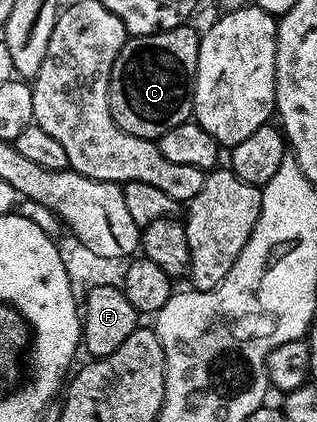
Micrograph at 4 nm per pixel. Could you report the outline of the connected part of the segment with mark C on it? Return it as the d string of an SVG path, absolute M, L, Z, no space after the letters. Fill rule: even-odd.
M185 25L169 31L159 31L153 35L138 35L125 42L124 48L120 50L114 61L114 69L110 73L108 86L110 113L123 131L143 139L156 141L162 133L189 122L193 118L192 102L198 69L200 36L199 30L195 31L192 25Z

